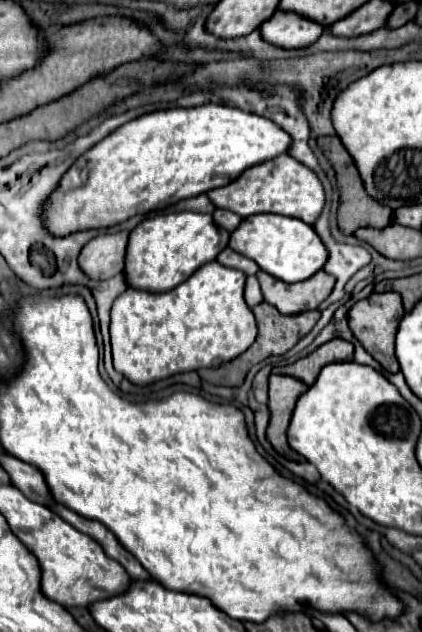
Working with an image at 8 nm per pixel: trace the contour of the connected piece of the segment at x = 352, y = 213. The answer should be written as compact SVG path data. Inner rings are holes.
M332 135L332 137L318 137L316 139L322 155L330 161L334 173L336 173L336 183L338 183L338 191L340 191L340 205L338 205L338 229L344 235L352 235L356 229L360 227L372 227L372 229L382 229L386 225L392 223L392 209L386 205L376 203L366 191L364 185L360 181L360 175L356 171L356 165L352 161L352 157L348 155L348 151L342 147L342 141Z

